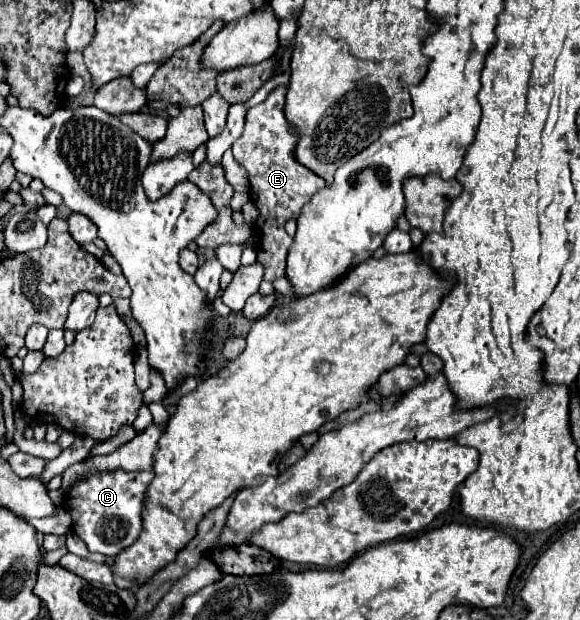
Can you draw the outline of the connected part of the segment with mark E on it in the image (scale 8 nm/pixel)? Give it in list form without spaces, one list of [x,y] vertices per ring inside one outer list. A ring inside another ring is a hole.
[[[280,85],[272,89],[260,105],[254,105],[246,115],[246,127],[242,137],[236,139],[232,145],[234,159],[250,173],[250,197],[260,211],[260,217],[256,221],[256,231],[260,231],[262,237],[258,261],[266,267],[266,281],[284,277],[284,265],[288,257],[286,253],[292,245],[292,237],[286,235],[284,223],[288,219],[296,219],[300,215],[300,209],[312,199],[312,195],[326,185],[324,179],[320,179],[308,167],[300,165],[296,159],[294,149],[298,145],[298,135],[296,129],[290,129],[290,123],[284,117],[286,93],[288,87]]]

